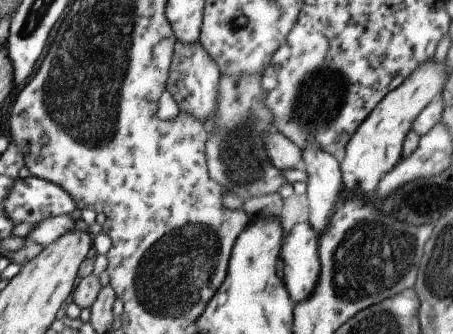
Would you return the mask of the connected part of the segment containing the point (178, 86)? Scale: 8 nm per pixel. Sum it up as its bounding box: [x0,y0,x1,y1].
[166,39,220,122]

